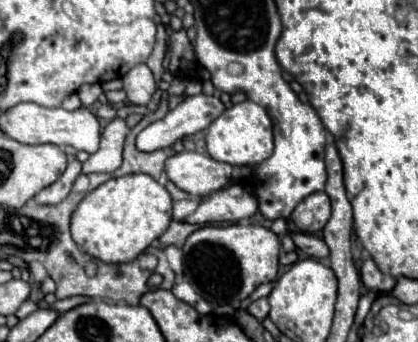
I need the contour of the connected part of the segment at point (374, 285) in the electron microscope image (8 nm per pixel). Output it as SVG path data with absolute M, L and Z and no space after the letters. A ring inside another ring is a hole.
M373 259L363 261L363 265L361 265L361 281L371 291L391 291L395 287L395 279L391 275L381 273Z

